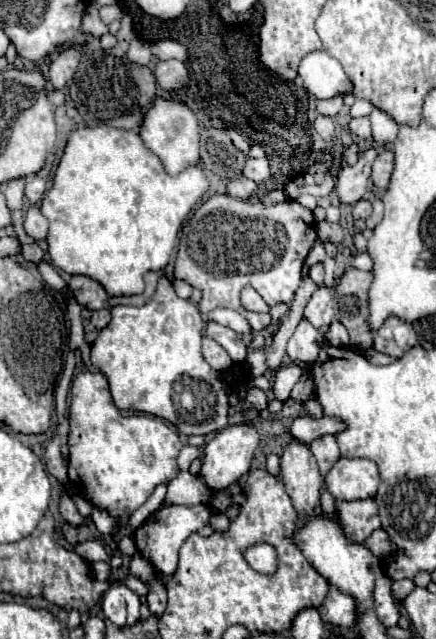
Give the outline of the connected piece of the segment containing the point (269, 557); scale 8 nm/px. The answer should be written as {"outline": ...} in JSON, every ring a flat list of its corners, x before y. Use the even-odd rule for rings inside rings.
{"outline":[[256,544,254,548,246,550,248,564,260,574,274,574,276,572,276,552,268,544]]}

